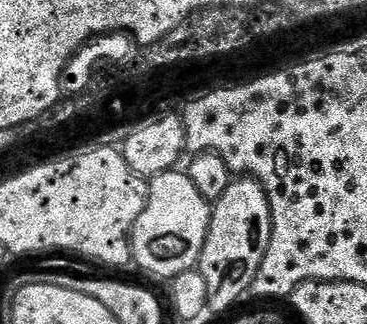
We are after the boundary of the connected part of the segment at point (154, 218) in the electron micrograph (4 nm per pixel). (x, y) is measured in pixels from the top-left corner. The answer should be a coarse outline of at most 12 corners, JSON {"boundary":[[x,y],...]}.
{"boundary":[[181,169],[154,175],[131,259],[172,281],[198,266],[211,203]]}

